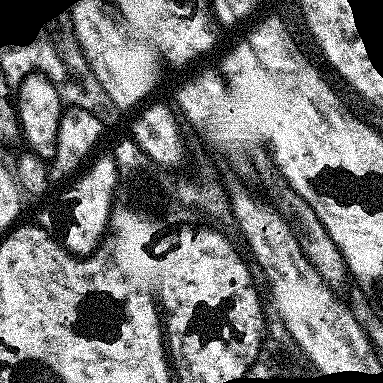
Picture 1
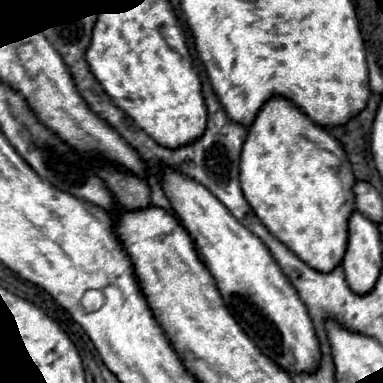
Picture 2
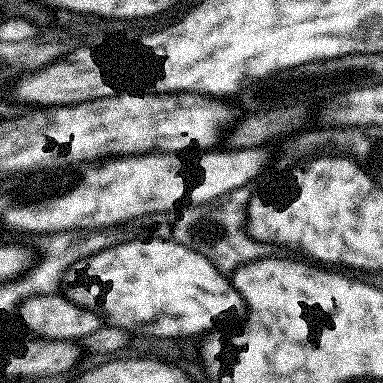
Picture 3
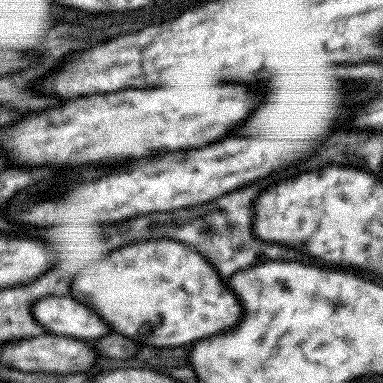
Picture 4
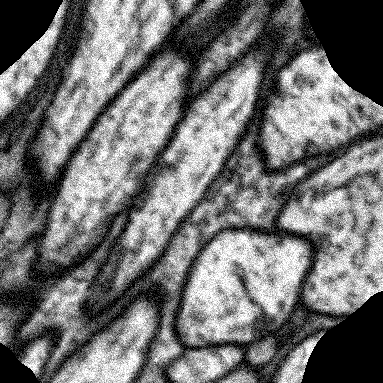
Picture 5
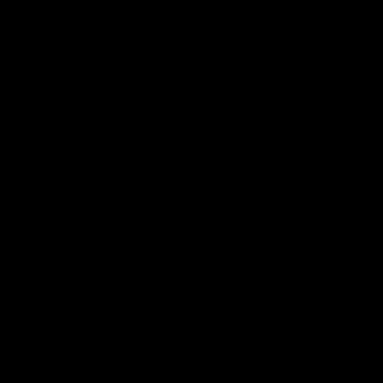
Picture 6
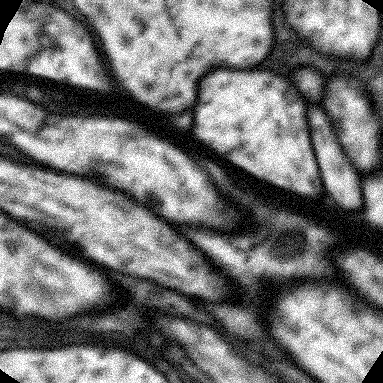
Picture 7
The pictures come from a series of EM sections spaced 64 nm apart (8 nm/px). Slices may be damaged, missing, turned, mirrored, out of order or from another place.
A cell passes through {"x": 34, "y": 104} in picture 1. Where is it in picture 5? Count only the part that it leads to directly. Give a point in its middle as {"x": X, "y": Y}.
{"x": 193, "y": 370}

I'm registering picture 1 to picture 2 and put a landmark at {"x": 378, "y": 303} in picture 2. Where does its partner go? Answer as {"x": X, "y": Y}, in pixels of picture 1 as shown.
{"x": 19, "y": 64}

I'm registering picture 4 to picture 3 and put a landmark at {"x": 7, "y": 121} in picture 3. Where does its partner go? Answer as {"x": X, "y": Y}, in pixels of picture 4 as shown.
{"x": 4, "y": 121}

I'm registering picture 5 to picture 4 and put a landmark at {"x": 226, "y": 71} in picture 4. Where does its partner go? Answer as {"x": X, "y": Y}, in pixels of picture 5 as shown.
{"x": 125, "y": 81}

